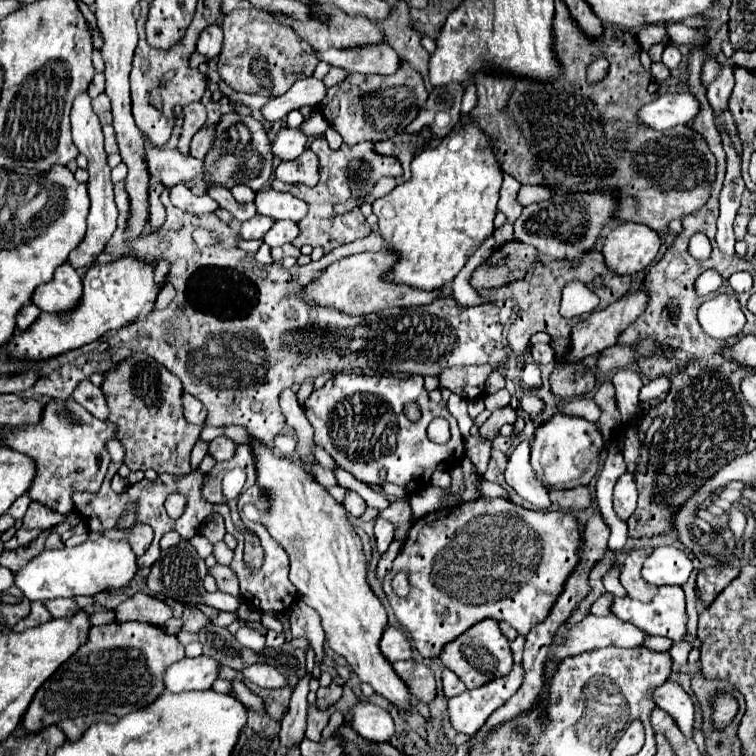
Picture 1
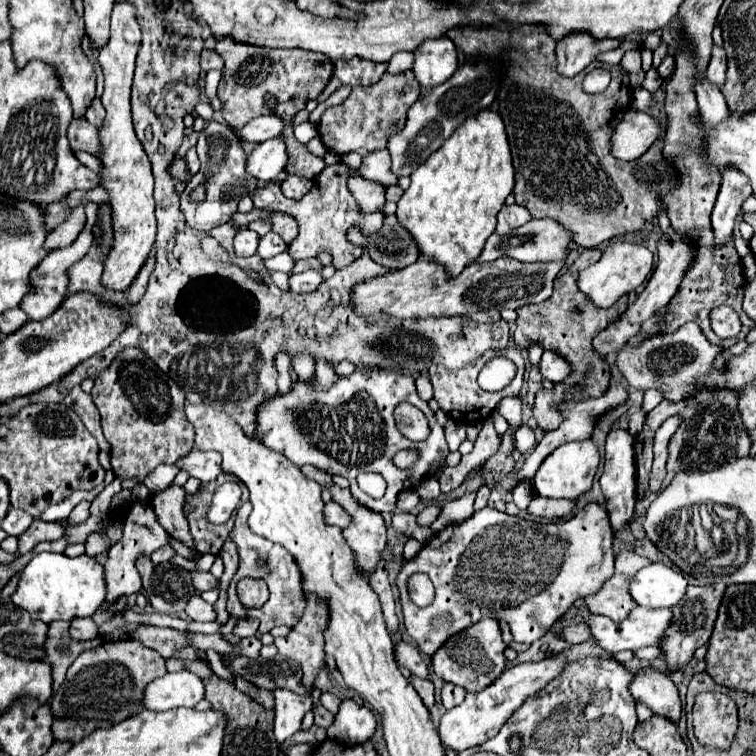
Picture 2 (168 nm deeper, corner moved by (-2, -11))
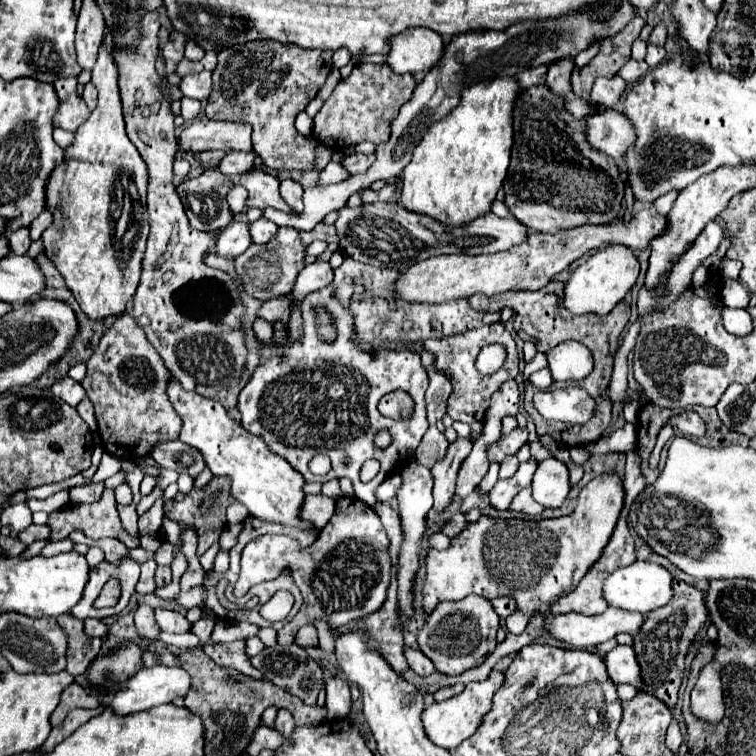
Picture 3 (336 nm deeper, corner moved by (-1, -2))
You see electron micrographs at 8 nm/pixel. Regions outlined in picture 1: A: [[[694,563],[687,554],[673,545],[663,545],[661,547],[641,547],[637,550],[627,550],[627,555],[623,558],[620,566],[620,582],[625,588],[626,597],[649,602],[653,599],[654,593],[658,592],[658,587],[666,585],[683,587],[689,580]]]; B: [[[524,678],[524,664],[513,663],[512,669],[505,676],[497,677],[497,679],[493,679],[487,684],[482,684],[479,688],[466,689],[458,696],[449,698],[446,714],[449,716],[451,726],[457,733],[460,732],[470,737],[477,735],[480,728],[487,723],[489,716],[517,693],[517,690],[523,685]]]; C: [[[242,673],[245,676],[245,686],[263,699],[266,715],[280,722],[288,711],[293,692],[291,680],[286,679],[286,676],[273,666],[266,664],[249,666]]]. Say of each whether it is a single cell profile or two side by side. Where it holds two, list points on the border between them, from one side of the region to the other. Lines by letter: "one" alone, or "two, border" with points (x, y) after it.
A: two, border (653, 548), (642, 562), (640, 576), (646, 582), (652, 583), (657, 587)
B: one
C: two, border (245, 679), (268, 688), (291, 686)

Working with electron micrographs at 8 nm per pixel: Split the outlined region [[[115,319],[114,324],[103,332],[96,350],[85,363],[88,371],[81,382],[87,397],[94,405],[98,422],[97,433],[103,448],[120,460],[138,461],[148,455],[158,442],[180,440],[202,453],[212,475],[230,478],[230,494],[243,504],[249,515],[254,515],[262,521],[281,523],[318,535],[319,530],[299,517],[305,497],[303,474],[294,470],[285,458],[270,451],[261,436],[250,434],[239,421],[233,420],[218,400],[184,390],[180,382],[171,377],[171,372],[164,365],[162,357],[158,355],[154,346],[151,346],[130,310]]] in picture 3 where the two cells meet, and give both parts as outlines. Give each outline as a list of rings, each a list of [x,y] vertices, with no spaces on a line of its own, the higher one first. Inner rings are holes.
[[[127,310],[115,319],[114,324],[103,332],[96,350],[85,363],[88,371],[81,384],[94,405],[97,433],[103,448],[120,460],[138,461],[158,442],[177,440],[182,419],[166,395],[171,372],[151,346],[132,312]]]
[[[173,377],[166,388],[166,395],[172,408],[182,419],[182,429],[177,440],[200,451],[212,475],[230,478],[230,494],[243,504],[249,515],[318,535],[319,530],[299,517],[305,497],[302,473],[294,470],[285,458],[270,451],[261,436],[250,434],[239,421],[233,420],[218,400],[184,390]]]

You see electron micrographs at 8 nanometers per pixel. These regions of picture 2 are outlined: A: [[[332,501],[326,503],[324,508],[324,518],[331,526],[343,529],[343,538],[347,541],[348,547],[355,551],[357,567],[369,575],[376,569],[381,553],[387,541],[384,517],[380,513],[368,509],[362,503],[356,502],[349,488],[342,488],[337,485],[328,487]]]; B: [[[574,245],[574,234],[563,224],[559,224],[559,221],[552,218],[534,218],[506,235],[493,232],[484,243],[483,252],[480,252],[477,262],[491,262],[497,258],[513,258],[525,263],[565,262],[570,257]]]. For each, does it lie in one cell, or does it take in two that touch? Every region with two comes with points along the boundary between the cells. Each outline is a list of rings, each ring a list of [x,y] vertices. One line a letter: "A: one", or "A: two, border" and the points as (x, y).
A: two, border (332, 500), (338, 503), (351, 517), (347, 525), (342, 528)
B: one

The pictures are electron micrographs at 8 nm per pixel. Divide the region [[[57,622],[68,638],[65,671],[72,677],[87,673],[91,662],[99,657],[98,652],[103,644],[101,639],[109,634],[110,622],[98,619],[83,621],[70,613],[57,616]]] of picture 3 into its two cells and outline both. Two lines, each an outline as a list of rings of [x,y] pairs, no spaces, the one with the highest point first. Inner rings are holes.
[[[70,613],[57,616],[59,626],[66,631],[68,647],[66,652],[67,667],[72,677],[83,675],[92,661],[99,657],[103,640],[101,638],[90,638],[84,633],[84,621]]]
[[[87,619],[84,621],[84,633],[90,638],[101,638],[110,632],[110,622],[106,620]]]

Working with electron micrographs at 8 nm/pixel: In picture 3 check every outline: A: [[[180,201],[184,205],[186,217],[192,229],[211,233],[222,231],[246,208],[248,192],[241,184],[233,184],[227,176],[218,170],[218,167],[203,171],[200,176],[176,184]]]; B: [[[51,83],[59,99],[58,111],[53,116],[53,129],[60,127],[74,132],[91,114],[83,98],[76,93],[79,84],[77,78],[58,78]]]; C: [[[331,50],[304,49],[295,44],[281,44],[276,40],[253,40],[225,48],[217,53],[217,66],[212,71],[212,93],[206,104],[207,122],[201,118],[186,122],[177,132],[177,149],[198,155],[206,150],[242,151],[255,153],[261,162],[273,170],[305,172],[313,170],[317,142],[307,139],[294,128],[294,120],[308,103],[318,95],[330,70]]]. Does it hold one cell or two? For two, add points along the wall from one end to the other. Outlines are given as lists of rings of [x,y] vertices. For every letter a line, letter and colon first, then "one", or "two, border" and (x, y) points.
A: two, border (233, 184), (225, 193), (225, 200), (229, 211), (234, 216)
B: one
C: two, border (208, 120), (215, 119), (247, 123), (251, 127), (251, 143), (255, 152)

